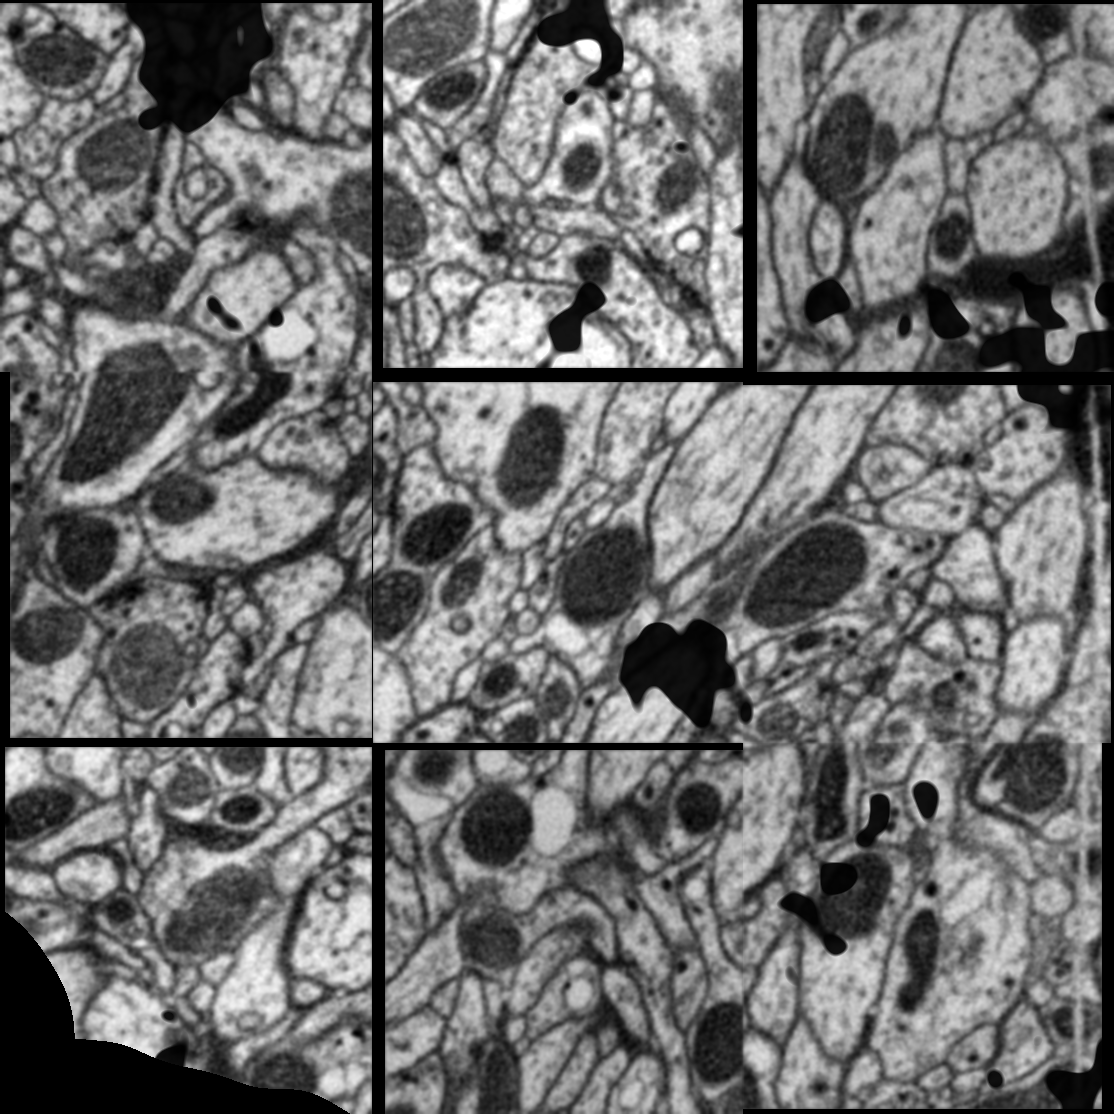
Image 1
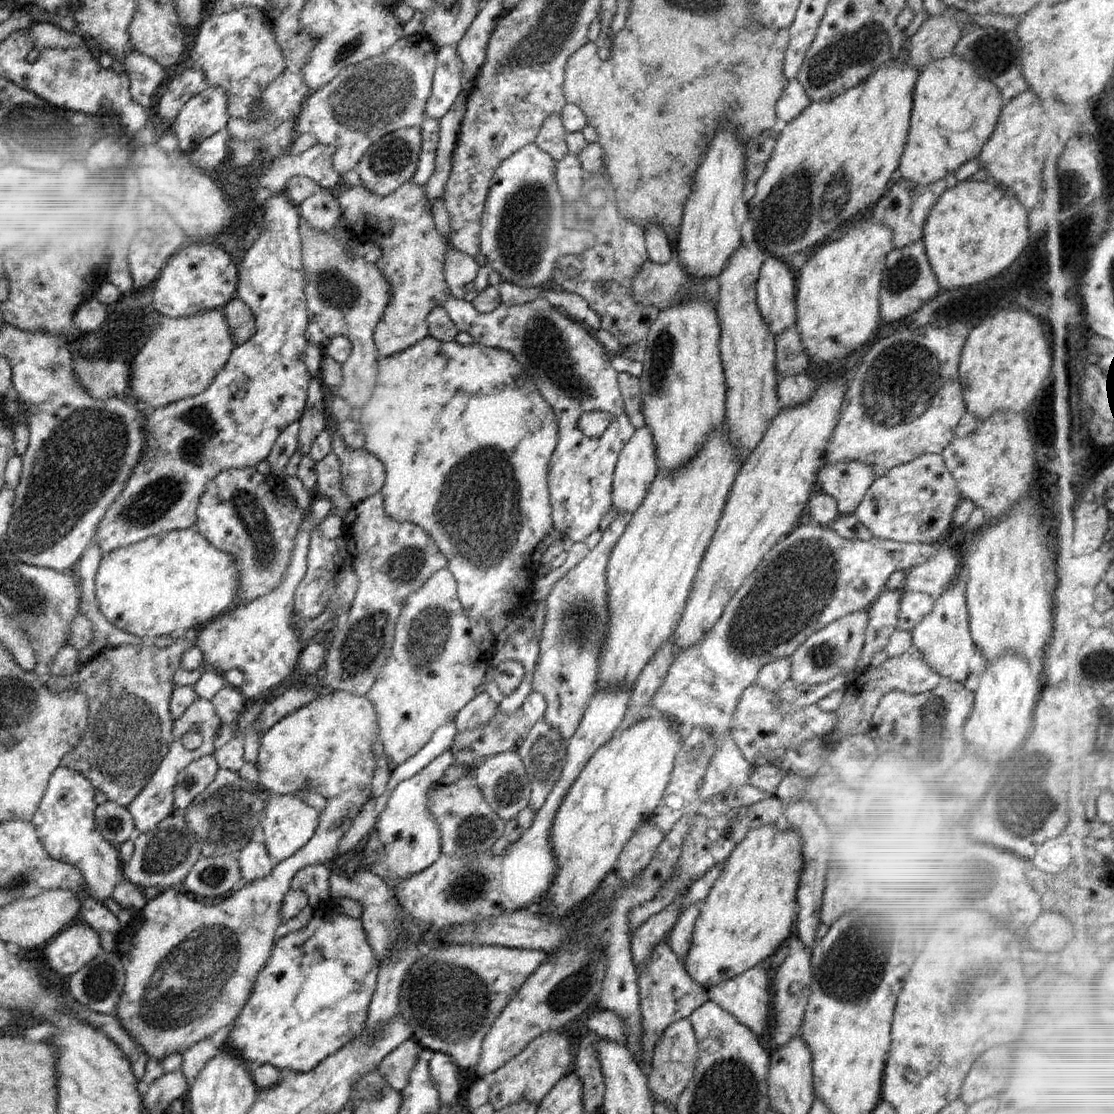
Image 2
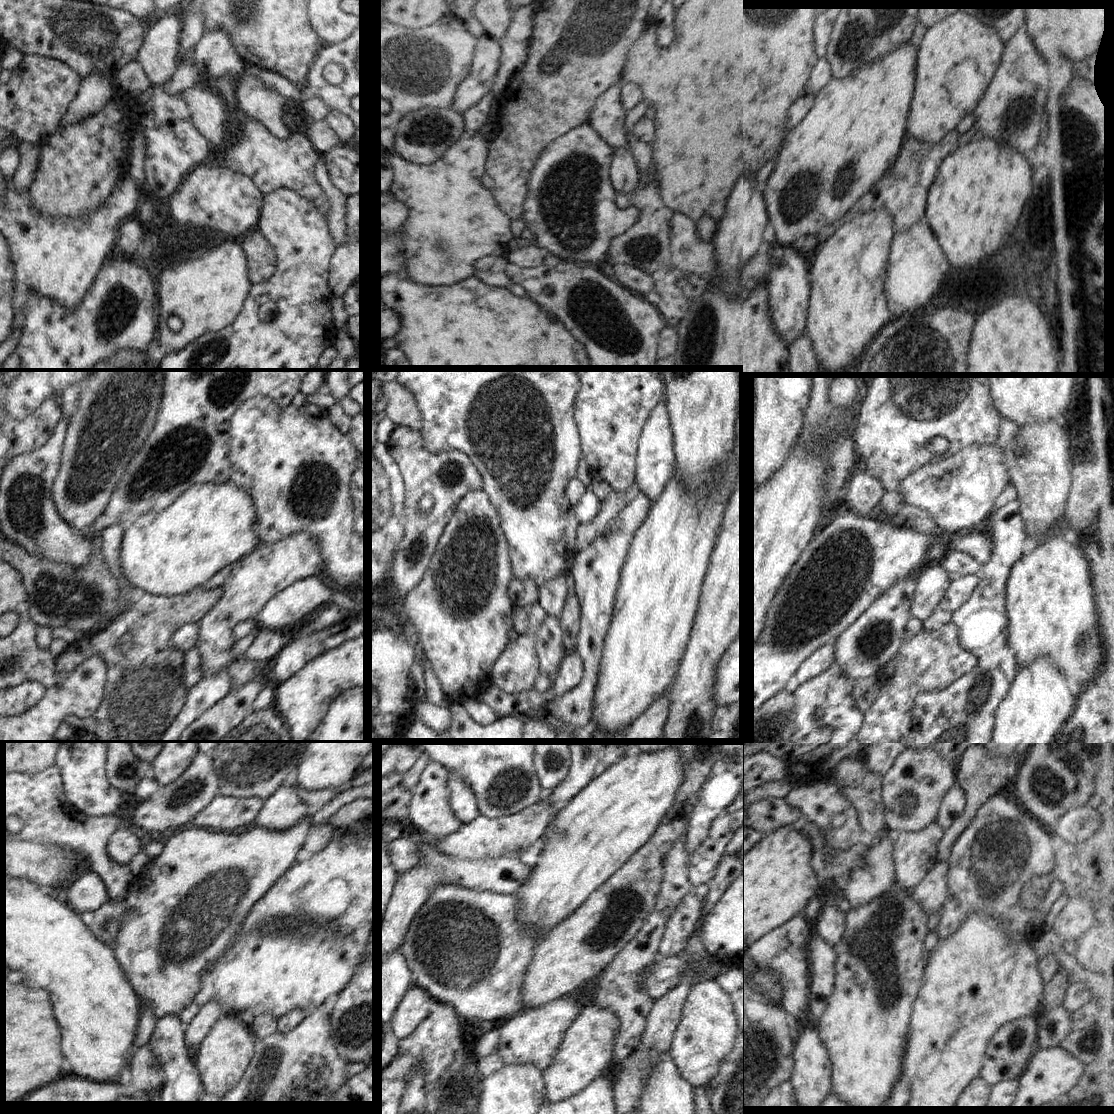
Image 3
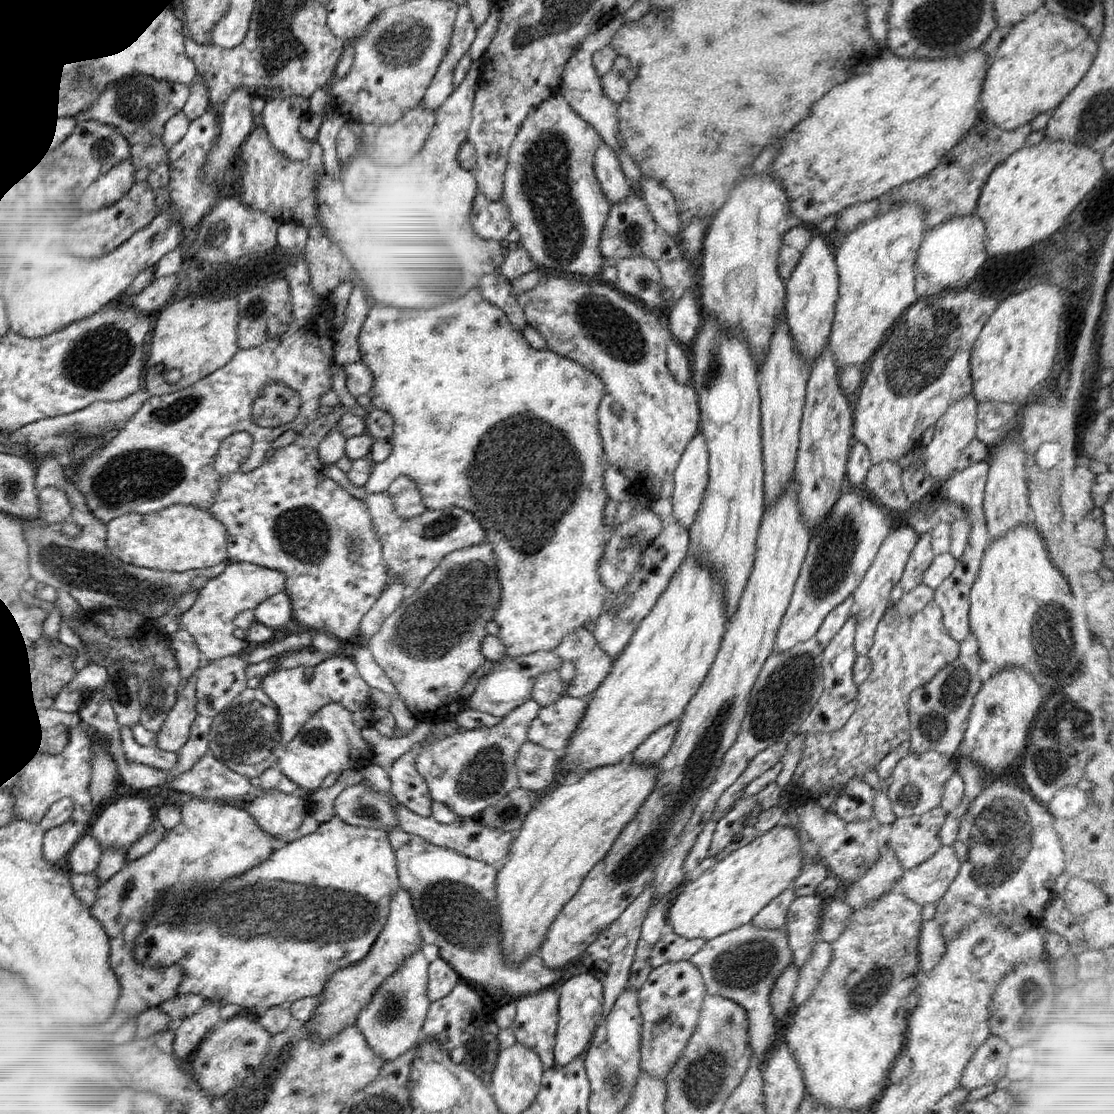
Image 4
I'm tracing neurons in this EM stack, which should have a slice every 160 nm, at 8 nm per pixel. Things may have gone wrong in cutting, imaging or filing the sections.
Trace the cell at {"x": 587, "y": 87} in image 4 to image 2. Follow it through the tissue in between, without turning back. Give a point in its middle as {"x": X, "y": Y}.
{"x": 551, "y": 138}

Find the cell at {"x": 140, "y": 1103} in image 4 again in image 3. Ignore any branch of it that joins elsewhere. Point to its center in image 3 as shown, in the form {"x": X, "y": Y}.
{"x": 180, "y": 1094}

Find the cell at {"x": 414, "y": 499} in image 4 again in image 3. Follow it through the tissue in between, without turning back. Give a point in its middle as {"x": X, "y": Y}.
{"x": 403, "y": 409}

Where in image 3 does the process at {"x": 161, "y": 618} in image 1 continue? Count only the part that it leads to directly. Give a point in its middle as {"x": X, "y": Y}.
{"x": 142, "y": 700}

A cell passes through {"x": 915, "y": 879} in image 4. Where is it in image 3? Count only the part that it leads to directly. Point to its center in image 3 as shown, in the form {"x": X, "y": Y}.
{"x": 931, "y": 894}

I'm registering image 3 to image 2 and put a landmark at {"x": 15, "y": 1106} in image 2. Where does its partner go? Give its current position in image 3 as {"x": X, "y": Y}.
{"x": 26, "y": 1040}

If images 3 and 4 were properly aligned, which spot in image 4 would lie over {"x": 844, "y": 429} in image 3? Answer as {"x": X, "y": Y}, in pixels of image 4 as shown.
{"x": 845, "y": 400}

